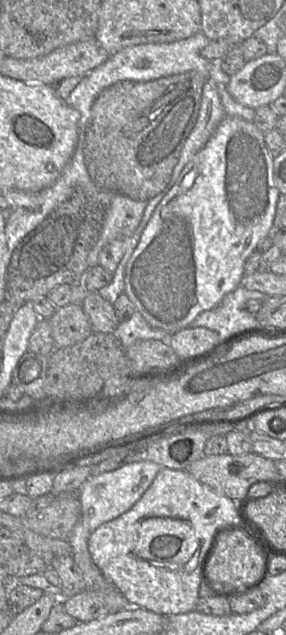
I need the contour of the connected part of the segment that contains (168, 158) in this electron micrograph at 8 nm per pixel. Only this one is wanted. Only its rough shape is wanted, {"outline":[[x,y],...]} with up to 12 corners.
{"outline":[[189,71],[123,80],[92,104],[94,183],[162,192],[197,122]]}

